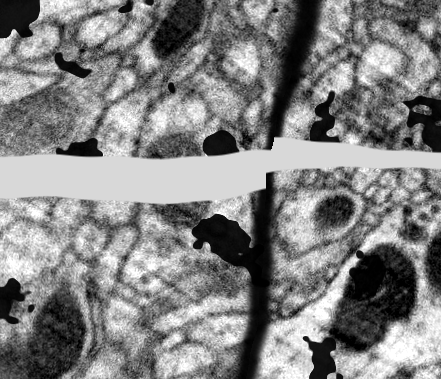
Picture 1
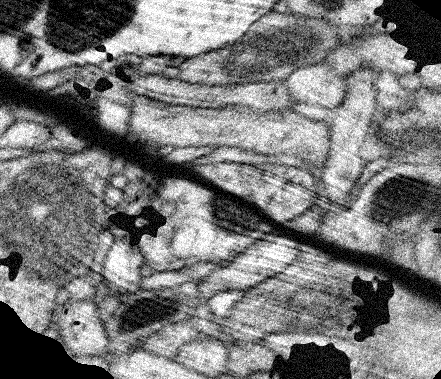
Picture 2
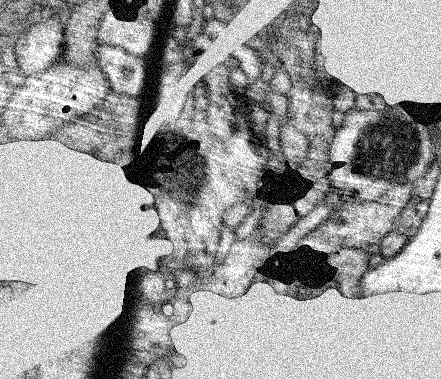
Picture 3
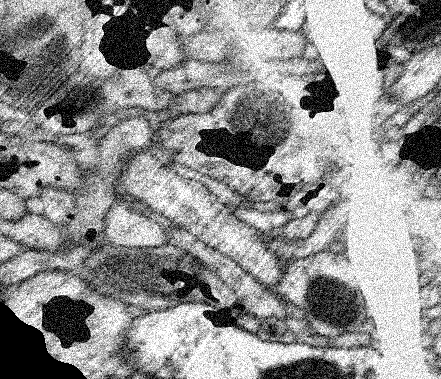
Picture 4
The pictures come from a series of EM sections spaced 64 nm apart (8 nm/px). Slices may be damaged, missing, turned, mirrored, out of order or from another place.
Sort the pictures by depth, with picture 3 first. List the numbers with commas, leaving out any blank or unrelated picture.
3, 4, 2, 1

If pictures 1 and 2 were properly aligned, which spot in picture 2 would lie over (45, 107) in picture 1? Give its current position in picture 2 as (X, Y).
(305, 317)

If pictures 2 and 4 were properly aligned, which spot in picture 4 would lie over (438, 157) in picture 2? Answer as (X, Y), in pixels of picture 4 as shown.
(22, 129)

